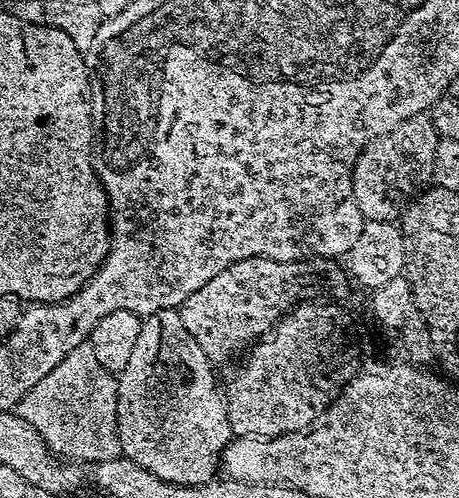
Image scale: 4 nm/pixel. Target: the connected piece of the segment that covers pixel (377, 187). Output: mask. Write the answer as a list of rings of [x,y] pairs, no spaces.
[[[419,116],[409,118],[404,124],[398,125],[392,133],[375,139],[369,146],[363,147],[361,156],[357,158],[357,164],[354,166],[353,192],[356,194],[357,207],[360,208],[365,221],[394,222],[402,216],[409,202],[433,177],[436,148],[439,141],[440,135],[433,119],[428,116]]]

